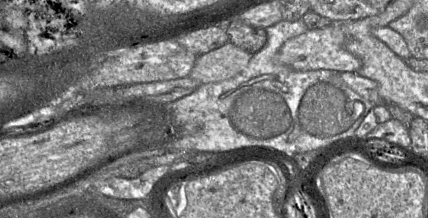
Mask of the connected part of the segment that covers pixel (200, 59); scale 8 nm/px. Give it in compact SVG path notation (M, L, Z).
M227 42L206 54L197 56L189 77L201 83L220 82L240 73L252 54Z

